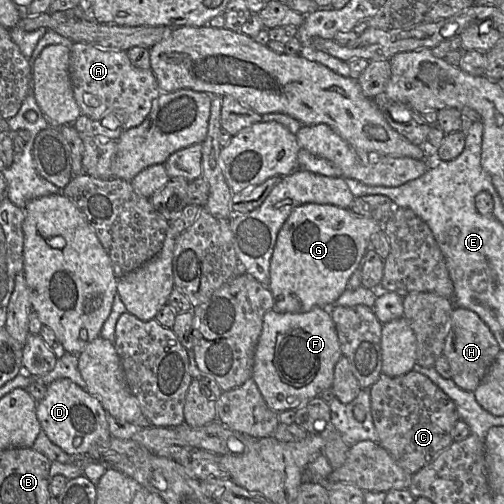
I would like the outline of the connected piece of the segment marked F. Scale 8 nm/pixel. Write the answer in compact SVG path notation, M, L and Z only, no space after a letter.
M314 307L304 313L267 311L254 353L251 379L267 406L276 413L297 410L331 388L334 367L342 356L329 308Z

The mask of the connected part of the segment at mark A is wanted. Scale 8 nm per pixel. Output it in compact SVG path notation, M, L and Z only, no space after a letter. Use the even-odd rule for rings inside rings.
M73 43L70 47L69 73L74 98L82 115L100 122L107 115L114 115L123 131L140 125L162 93L151 68L134 67L126 51Z

